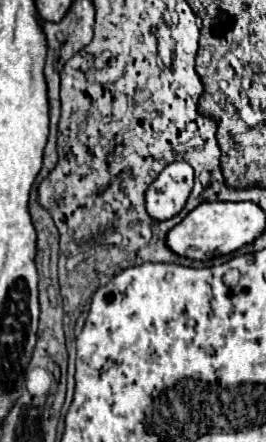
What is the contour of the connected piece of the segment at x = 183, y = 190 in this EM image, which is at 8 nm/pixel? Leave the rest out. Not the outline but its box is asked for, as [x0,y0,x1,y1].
[146,160,194,220]

